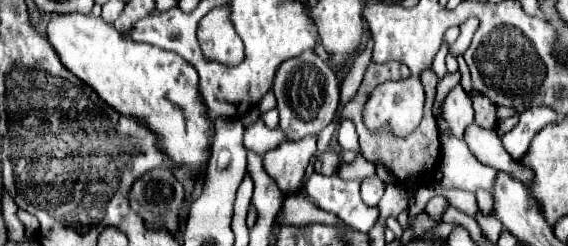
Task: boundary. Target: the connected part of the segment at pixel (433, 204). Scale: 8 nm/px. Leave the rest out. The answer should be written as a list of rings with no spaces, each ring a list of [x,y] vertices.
[[[441,196],[433,197],[429,200],[425,207],[425,211],[429,214],[436,222],[442,222],[443,212],[450,206],[450,204]]]

